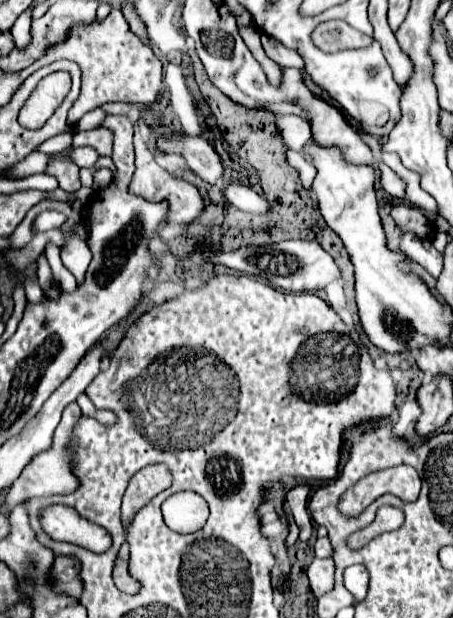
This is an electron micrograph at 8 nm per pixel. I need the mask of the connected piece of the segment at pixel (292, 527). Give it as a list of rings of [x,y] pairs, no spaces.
[[[284,508],[284,513],[287,517],[289,527],[289,533],[286,538],[286,546],[290,547],[298,540],[300,530],[294,521],[291,511],[287,508]]]

